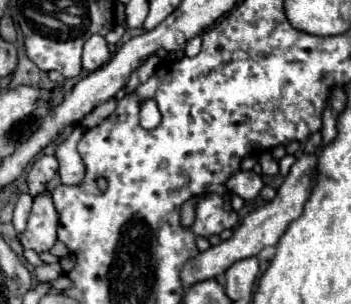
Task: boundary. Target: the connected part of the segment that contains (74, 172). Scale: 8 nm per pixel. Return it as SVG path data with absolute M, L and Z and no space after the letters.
M77 126L67 138L65 142L59 144L55 156L59 160L59 174L61 174L61 182L67 186L77 186L81 184L81 180L85 178L85 166L83 160L77 152L77 140L81 138L81 134L85 132L83 126Z

